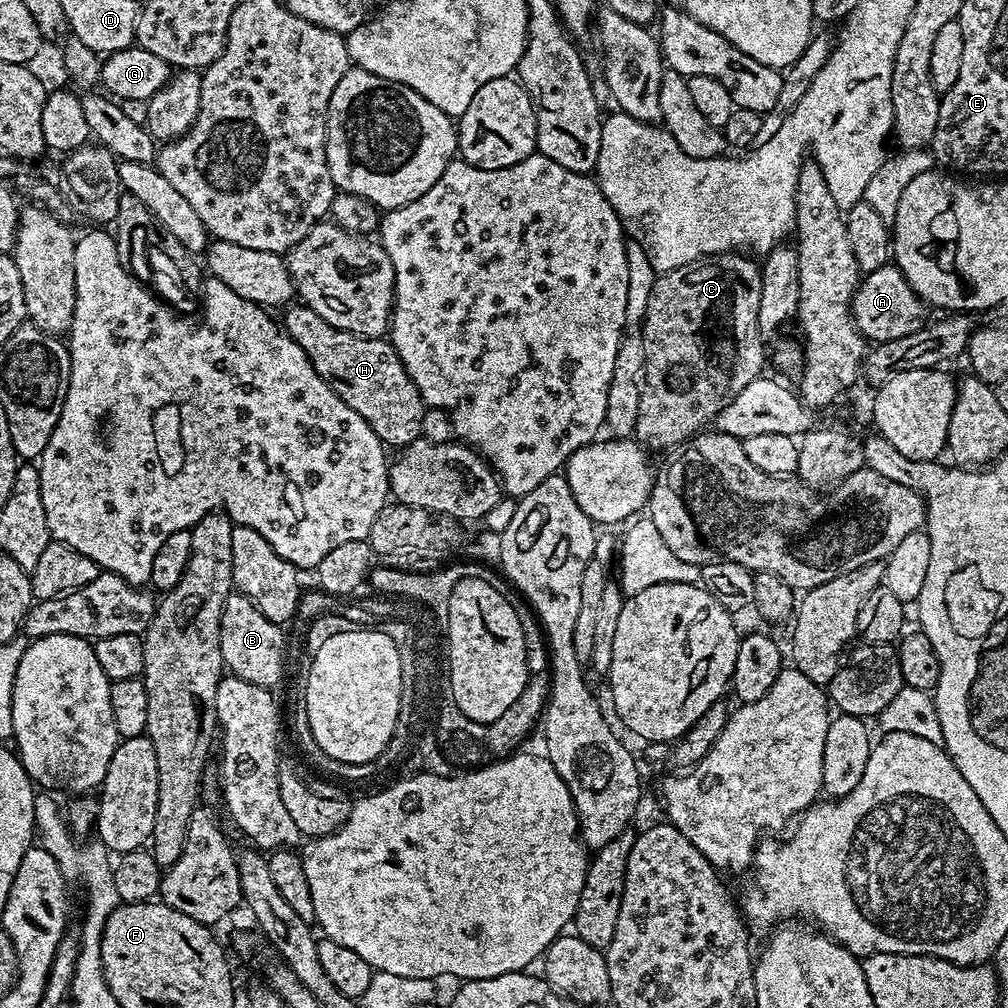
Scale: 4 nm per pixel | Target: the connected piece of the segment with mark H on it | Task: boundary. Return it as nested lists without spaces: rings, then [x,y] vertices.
[[[303,302],[293,303],[285,307],[283,312],[283,330],[305,352],[314,370],[333,388],[338,398],[365,419],[383,445],[389,449],[399,450],[405,448],[410,441],[417,439],[418,425],[424,416],[426,405],[421,400],[410,374],[404,369],[403,362],[400,361],[398,354],[387,339],[355,336],[346,330],[330,326],[326,318],[314,314],[314,310],[306,307]]]

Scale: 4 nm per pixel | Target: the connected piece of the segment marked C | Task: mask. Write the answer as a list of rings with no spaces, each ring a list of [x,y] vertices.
[[[739,251],[722,252],[718,256],[706,256],[694,264],[687,264],[657,275],[642,323],[644,349],[646,350],[646,382],[644,383],[644,392],[640,396],[638,422],[634,433],[635,439],[639,440],[645,449],[672,448],[675,444],[682,443],[683,440],[691,441],[701,429],[715,421],[727,401],[733,400],[738,393],[746,390],[746,386],[750,386],[750,382],[758,379],[763,373],[760,371],[763,370],[764,364],[766,368],[766,341],[760,337],[758,330],[758,301],[762,299],[761,265],[751,259],[755,260],[751,255],[741,254]]]

